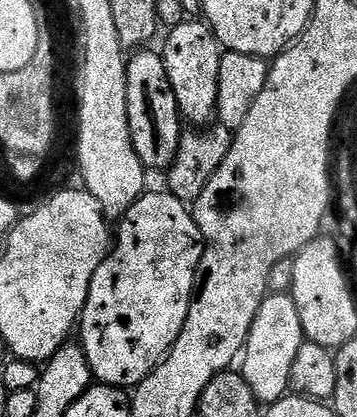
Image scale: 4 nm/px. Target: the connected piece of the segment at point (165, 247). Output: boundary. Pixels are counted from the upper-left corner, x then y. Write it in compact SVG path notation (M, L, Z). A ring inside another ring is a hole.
M163 189L144 193L121 216L117 226L119 231L117 227L113 250L97 269L87 294L87 303L83 306L81 346L91 374L100 384L134 389L171 352L171 346L185 325L185 317L197 290L195 274L203 256L205 240L188 204Z

